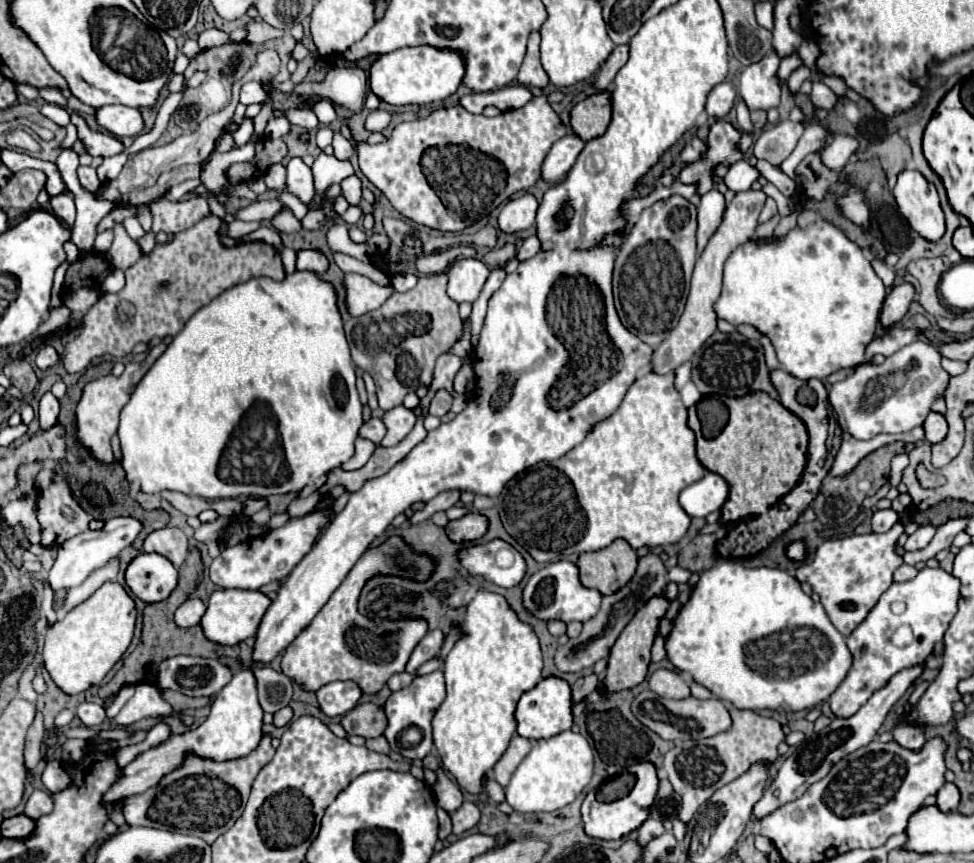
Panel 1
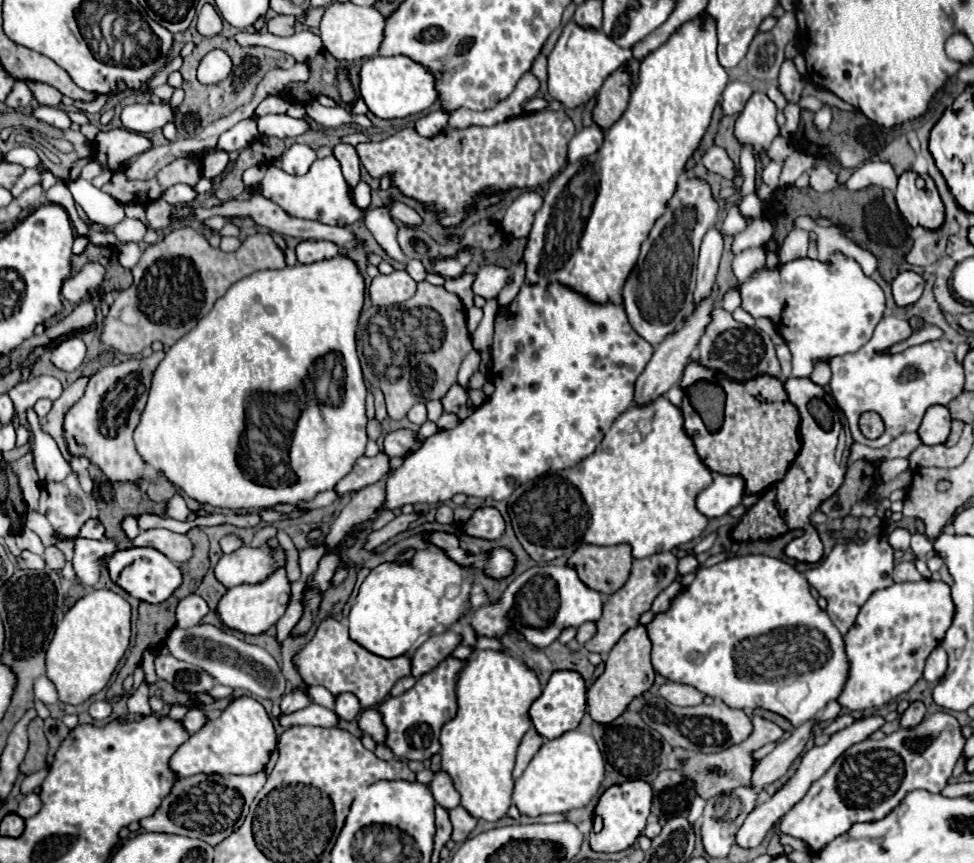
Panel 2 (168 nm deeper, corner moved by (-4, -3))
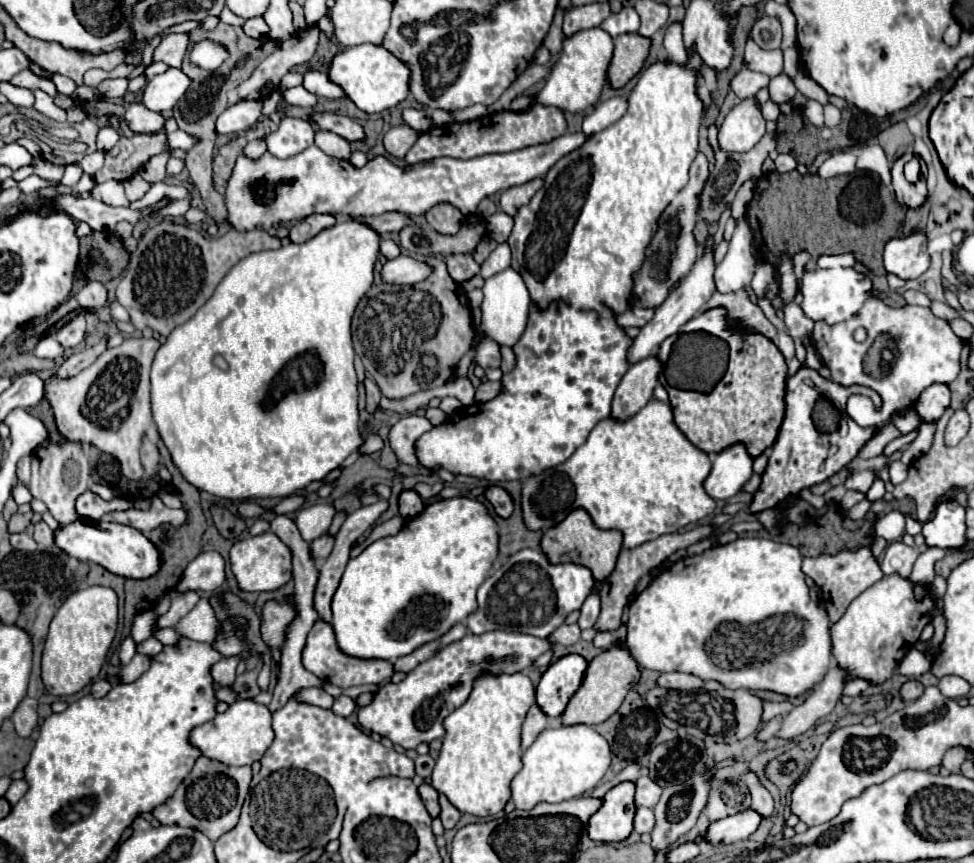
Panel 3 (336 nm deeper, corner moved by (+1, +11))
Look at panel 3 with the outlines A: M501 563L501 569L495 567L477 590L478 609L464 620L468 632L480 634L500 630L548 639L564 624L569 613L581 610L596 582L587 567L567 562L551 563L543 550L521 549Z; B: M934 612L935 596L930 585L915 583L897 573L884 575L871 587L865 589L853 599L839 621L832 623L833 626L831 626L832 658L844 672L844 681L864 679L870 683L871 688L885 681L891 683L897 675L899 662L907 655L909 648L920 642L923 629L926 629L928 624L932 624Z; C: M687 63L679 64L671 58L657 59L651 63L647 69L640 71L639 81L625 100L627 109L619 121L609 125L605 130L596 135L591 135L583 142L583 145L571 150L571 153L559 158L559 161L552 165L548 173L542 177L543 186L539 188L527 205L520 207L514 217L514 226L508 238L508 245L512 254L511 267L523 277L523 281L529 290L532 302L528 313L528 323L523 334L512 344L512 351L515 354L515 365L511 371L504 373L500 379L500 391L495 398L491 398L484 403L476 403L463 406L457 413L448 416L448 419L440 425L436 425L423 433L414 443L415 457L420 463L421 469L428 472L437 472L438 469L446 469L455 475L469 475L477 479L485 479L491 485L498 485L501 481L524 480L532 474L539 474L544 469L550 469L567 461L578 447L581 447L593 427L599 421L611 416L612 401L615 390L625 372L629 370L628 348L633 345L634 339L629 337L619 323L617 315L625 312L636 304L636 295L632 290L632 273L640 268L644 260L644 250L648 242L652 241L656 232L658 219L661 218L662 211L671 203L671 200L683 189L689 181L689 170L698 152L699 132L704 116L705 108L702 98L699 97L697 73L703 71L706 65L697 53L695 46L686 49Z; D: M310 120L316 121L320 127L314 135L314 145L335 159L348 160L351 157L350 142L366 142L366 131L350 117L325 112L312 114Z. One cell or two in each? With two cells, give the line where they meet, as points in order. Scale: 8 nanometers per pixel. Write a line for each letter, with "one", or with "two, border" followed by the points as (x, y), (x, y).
A: one
B: one
C: two, border (532, 302), (544, 308), (552, 300), (564, 300), (582, 309), (604, 303), (616, 316)
D: two, border (320, 130), (330, 130), (349, 142)

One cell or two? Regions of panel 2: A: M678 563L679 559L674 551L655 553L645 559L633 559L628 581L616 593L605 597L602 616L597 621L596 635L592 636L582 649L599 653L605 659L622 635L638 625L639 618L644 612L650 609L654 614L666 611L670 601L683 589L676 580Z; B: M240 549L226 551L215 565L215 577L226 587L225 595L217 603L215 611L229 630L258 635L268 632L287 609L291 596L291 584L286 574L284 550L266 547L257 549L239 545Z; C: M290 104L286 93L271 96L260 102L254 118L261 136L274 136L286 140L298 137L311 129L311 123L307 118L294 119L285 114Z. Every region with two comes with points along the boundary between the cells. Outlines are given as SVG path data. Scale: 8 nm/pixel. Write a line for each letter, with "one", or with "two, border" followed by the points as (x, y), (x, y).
A: two, border (675, 580), (668, 584), (653, 599), (651, 608)
B: two, border (283, 566), (276, 568), (259, 582), (237, 584), (227, 590)
C: two, border (284, 114), (267, 113), (255, 116)

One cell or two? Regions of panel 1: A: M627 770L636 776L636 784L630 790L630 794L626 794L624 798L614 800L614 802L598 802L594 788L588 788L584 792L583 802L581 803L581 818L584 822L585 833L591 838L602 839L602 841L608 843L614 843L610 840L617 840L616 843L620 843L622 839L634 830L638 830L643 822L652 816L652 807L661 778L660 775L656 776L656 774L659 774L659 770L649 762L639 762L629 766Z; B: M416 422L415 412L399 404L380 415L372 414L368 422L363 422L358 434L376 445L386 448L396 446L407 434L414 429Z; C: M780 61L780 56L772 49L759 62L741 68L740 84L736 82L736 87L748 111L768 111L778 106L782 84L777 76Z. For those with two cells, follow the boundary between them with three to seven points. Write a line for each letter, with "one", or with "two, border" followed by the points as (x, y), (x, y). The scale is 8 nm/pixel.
A: one
B: two, border (380, 415), (386, 430), (379, 444)
C: one

